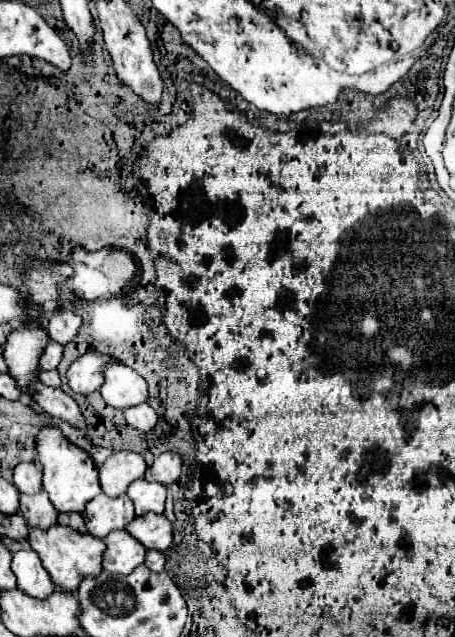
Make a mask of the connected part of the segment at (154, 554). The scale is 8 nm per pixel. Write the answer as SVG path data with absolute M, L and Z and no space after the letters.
M148 550L144 564L146 564L152 572L162 572L162 570L164 570L164 564L166 564L166 558L164 558L164 554L158 552L158 550Z

